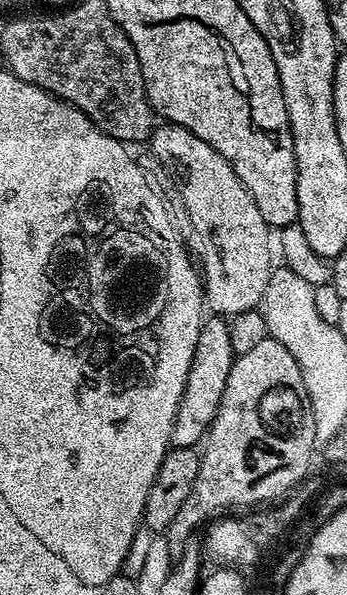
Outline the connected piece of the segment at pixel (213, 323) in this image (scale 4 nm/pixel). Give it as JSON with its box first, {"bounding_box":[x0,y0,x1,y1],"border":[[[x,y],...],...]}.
{"bounding_box":[171,317,235,447],"border":[[[211,317],[206,320],[197,337],[197,349],[187,378],[187,388],[181,397],[177,417],[173,423],[171,447],[195,447],[204,442],[205,436],[217,409],[221,405],[221,395],[225,393],[225,381],[229,381],[229,369],[235,360],[235,350],[229,341],[228,320]]]}

